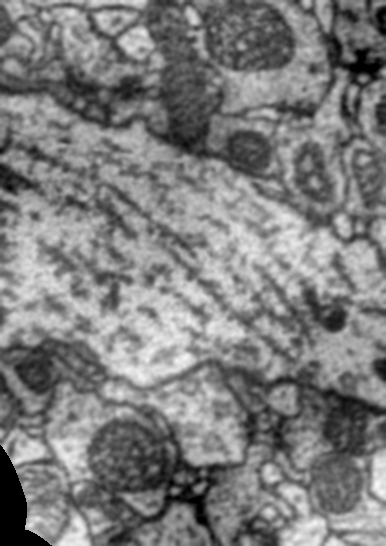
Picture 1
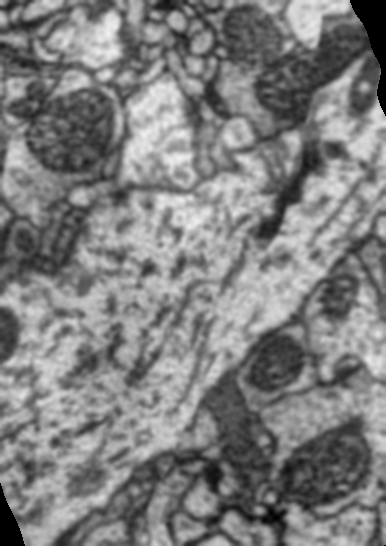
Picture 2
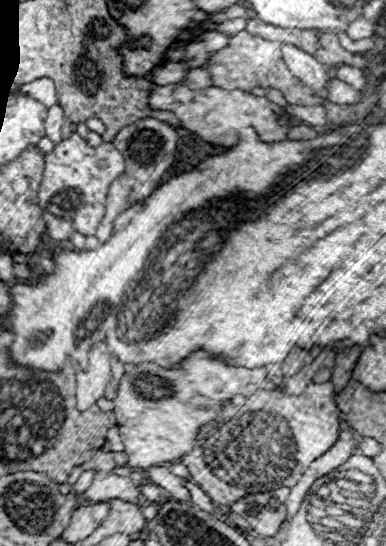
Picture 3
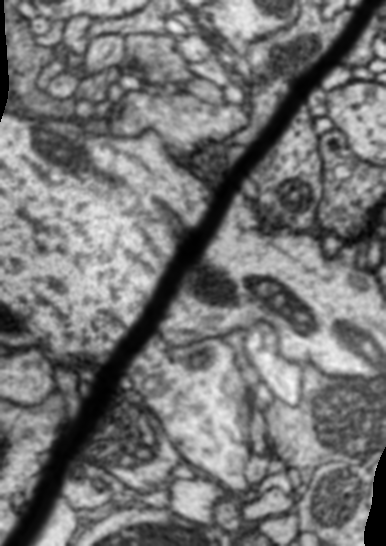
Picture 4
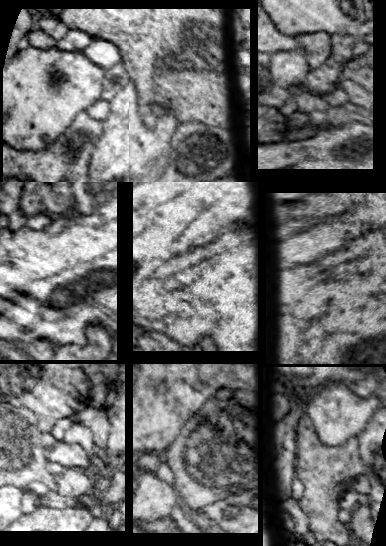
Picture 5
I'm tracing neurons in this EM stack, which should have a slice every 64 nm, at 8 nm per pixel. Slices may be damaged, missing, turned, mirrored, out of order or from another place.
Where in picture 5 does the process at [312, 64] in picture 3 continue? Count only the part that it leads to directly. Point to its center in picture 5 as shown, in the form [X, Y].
[285, 68]

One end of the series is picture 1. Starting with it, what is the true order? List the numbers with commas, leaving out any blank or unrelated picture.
1, 2, 5, 4, 3

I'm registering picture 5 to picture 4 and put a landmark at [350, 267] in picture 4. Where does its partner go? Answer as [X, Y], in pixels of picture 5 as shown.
[25, 246]

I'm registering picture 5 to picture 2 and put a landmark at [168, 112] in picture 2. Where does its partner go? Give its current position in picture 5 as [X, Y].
[142, 407]

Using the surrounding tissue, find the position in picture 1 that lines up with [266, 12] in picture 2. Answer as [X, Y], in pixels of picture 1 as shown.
[360, 503]

